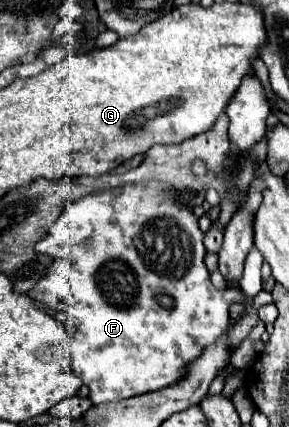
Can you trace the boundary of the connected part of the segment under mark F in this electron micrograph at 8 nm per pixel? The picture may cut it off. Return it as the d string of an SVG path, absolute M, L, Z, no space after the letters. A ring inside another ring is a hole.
M139 181L139 183L127 183L121 187L115 187L111 191L95 191L91 195L85 195L83 199L77 199L65 211L59 215L59 219L51 225L47 237L43 237L37 245L35 251L39 255L51 257L51 265L47 267L45 275L25 293L31 297L35 303L41 303L45 309L55 309L67 313L71 325L75 327L75 333L71 337L71 347L73 347L73 369L75 375L89 387L89 399L97 403L107 403L107 401L121 401L127 397L159 391L167 385L177 383L185 373L189 363L193 363L207 347L215 345L221 335L225 333L229 325L229 305L233 303L250 304L259 309L263 305L273 304L271 293L261 290L253 299L247 299L241 289L226 288L224 290L215 289L209 271L205 267L205 247L203 247L203 231L199 229L199 221L193 215L191 209L181 207L181 203L175 199L175 191L167 191L167 183L163 181Z

